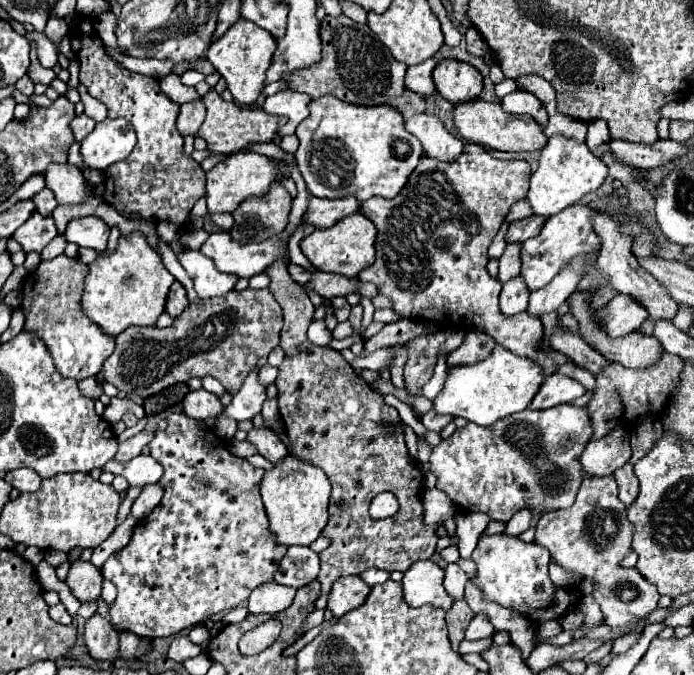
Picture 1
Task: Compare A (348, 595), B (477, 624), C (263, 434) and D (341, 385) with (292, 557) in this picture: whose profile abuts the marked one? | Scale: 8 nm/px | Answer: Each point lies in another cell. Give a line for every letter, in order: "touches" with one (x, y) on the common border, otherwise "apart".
A: apart
B: apart
C: apart
D: touches (319, 565)

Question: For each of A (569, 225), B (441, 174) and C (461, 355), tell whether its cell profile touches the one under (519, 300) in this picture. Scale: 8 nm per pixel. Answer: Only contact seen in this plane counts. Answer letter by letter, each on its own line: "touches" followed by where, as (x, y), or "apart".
A: touches (525, 282)
B: touches (500, 307)
C: apart

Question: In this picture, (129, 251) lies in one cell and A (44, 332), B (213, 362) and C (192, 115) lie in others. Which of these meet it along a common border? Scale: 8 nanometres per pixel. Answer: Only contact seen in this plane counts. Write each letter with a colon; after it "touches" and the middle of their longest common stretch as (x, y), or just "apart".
A: touches (85, 312)
B: touches (137, 325)
C: apart

